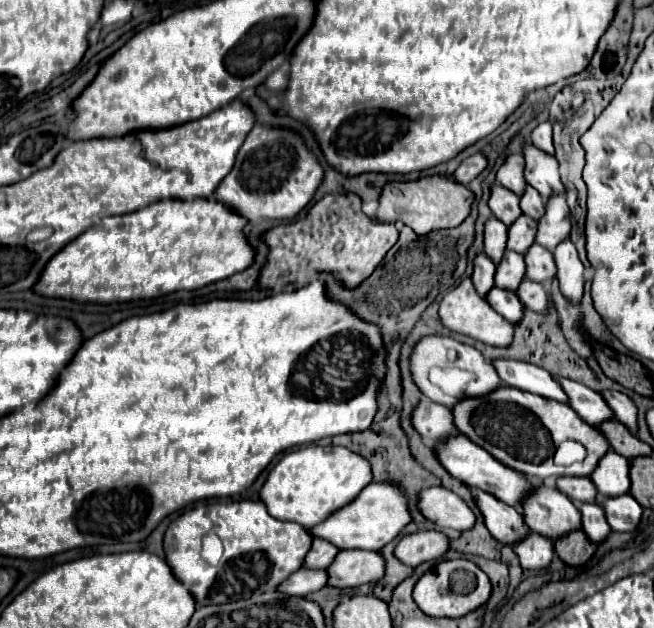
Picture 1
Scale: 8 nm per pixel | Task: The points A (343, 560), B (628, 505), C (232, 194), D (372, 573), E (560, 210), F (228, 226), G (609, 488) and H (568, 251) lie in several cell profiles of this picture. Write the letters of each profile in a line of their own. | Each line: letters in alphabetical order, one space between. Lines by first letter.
A D
B
C
E
F
G
H

